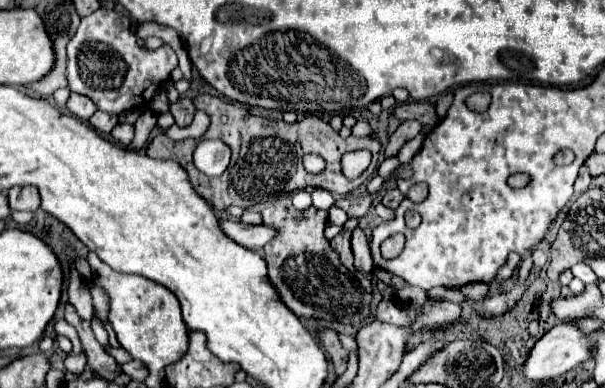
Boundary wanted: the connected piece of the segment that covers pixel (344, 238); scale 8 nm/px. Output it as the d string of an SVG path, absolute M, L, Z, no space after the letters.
M348 219L342 233L338 233L330 243L334 247L334 251L338 251L342 263L346 267L350 267L350 271L356 271L354 265L352 265L352 249L350 249L350 237L352 237L352 231L358 227L358 219Z

